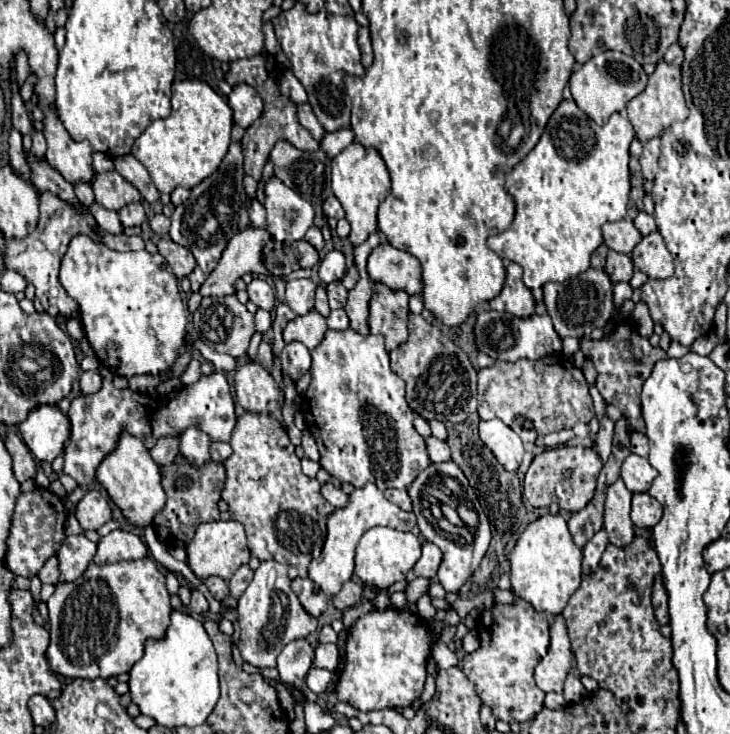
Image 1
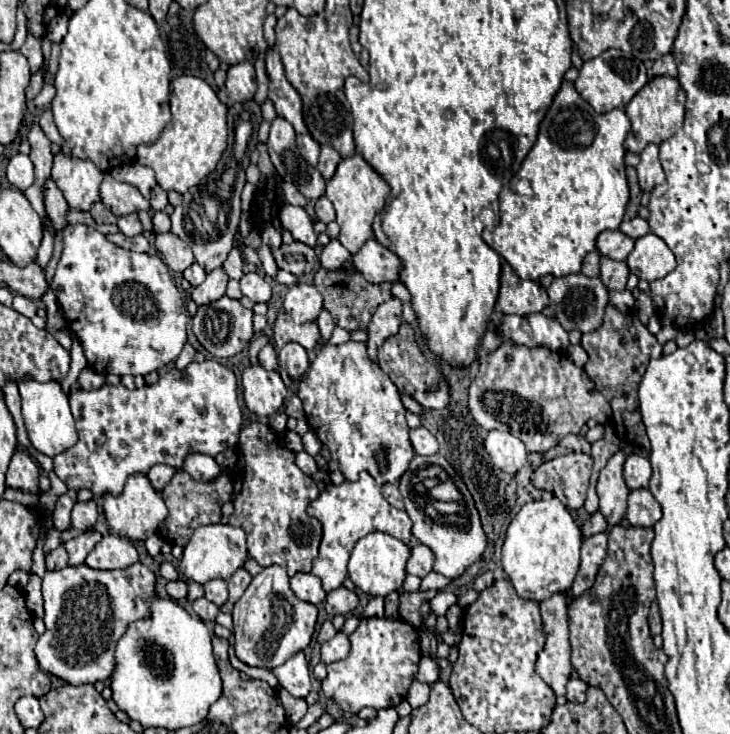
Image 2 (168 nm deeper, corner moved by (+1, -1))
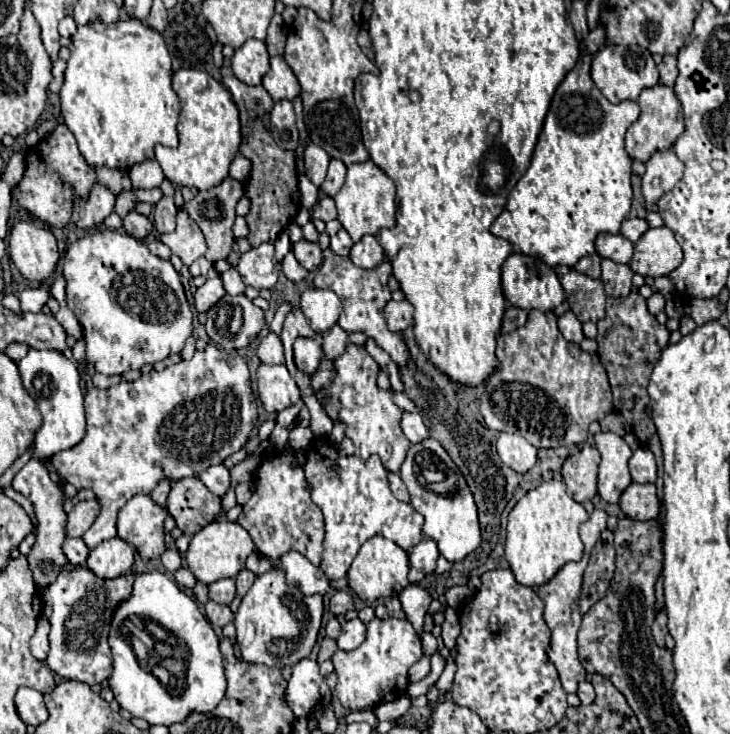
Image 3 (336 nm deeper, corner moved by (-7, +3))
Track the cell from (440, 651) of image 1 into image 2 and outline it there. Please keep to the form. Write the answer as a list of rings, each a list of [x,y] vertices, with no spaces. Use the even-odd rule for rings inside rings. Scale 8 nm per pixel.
[[[423,658],[421,660],[421,666],[419,666],[419,672],[417,672],[417,680],[419,682],[427,682],[427,684],[433,684],[441,674],[441,668],[439,668],[439,662],[437,658]]]

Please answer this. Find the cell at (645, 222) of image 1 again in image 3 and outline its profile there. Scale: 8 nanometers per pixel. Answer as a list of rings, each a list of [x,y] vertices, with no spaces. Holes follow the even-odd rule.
[[[627,218],[627,220],[623,220],[623,224],[621,224],[621,230],[619,230],[619,234],[621,236],[625,236],[627,240],[631,240],[633,244],[643,236],[643,232],[647,230],[649,226],[647,226],[647,220],[641,220],[641,218]]]

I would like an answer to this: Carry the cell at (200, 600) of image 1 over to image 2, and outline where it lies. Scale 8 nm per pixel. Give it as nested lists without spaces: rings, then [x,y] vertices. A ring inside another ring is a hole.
[[[207,598],[193,600],[193,610],[195,610],[195,614],[197,614],[201,620],[205,620],[205,622],[215,622],[215,616],[217,616],[217,612],[219,612],[219,608],[217,608],[213,602],[209,602]]]

